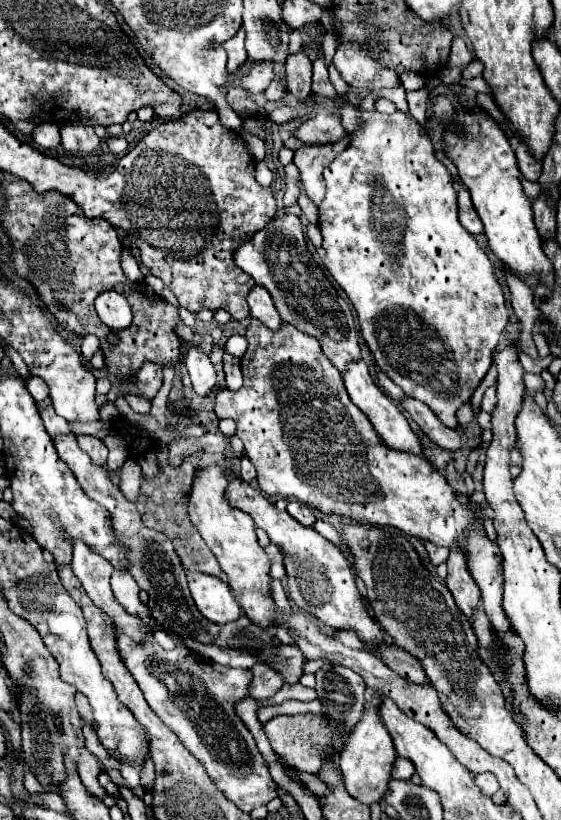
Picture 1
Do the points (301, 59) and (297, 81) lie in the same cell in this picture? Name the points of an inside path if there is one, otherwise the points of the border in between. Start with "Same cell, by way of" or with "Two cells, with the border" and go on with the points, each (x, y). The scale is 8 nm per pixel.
Same cell, by way of (296, 70)

